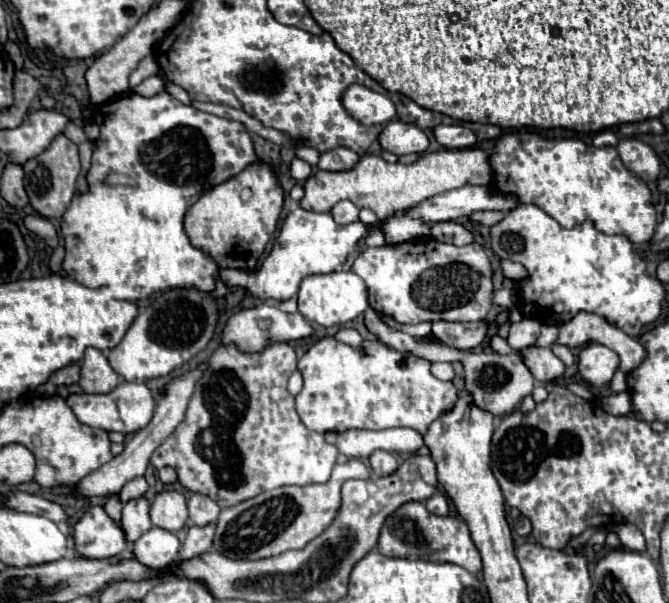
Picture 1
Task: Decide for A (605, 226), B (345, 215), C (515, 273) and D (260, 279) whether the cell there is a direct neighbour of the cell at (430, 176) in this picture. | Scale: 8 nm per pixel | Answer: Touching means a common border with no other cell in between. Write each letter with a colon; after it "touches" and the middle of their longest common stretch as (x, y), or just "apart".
A: touches (490, 167)
B: touches (342, 200)
C: apart
D: touches (312, 209)

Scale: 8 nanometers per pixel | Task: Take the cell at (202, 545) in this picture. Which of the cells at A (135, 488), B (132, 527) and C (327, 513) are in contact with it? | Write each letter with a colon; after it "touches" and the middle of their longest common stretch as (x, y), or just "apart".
A: apart
B: apart
C: touches (213, 535)

